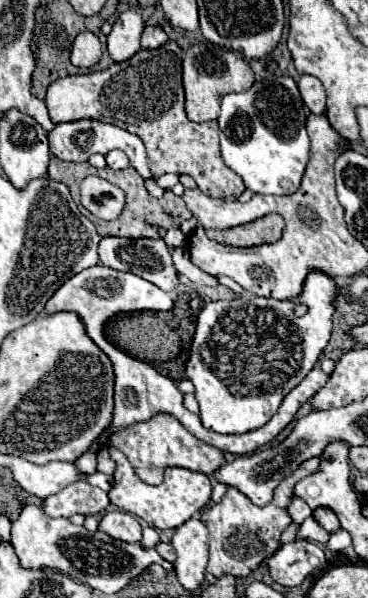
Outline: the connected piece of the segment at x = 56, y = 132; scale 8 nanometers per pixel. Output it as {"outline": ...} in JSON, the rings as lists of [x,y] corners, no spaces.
{"outline":[[[81,119],[81,121],[71,121],[71,123],[59,123],[49,131],[49,149],[51,153],[61,159],[61,161],[71,161],[71,163],[83,163],[87,161],[93,153],[101,153],[107,155],[111,149],[121,149],[123,153],[127,153],[127,157],[131,159],[131,165],[135,167],[135,171],[143,177],[143,179],[151,179],[151,171],[147,165],[147,153],[145,147],[141,143],[141,139],[137,135],[131,135],[129,131],[111,125],[111,123],[101,123],[101,121],[93,121],[93,119]]]}

